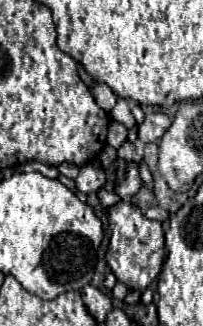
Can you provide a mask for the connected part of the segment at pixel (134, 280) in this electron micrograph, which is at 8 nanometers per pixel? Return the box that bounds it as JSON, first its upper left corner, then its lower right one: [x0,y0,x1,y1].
[106,201,166,293]

